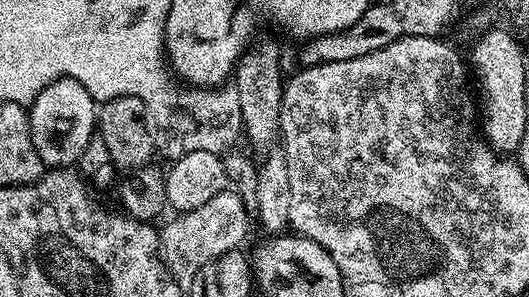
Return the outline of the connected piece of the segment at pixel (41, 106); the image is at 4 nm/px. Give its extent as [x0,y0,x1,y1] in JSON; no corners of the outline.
[27,78,99,169]

